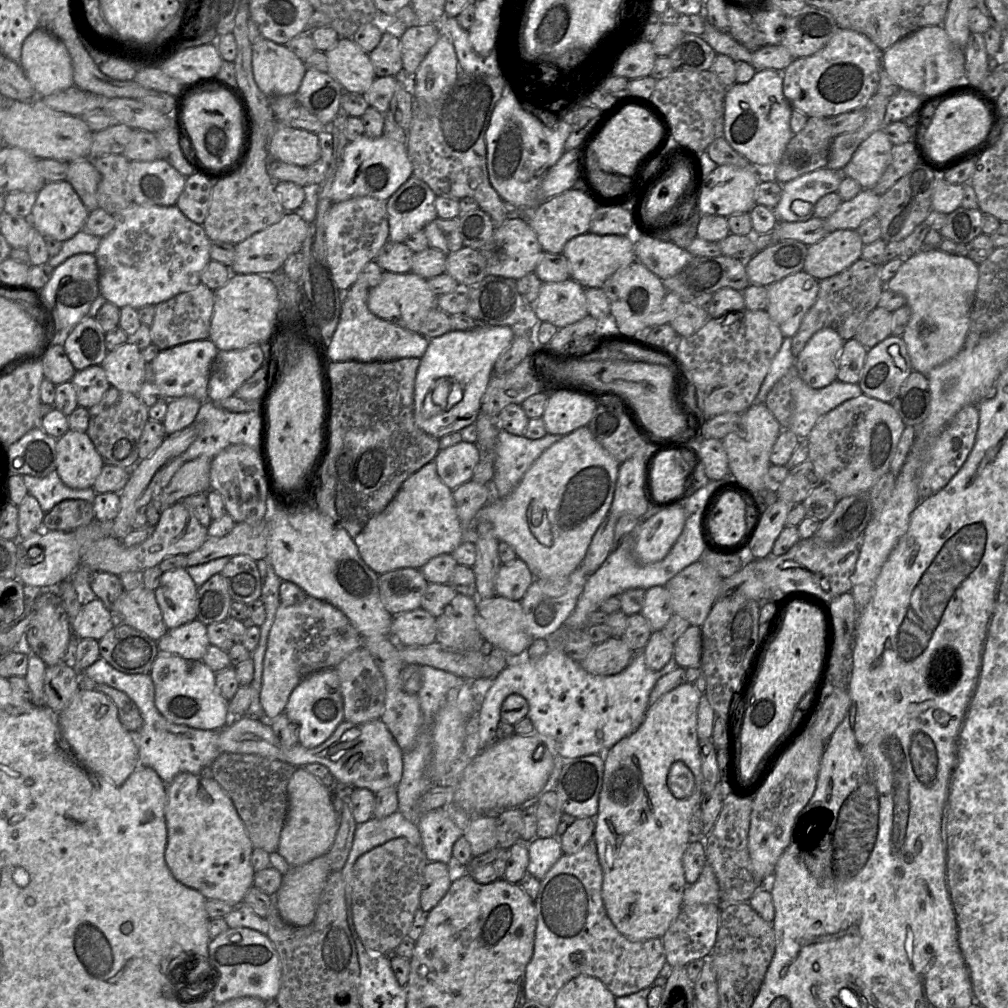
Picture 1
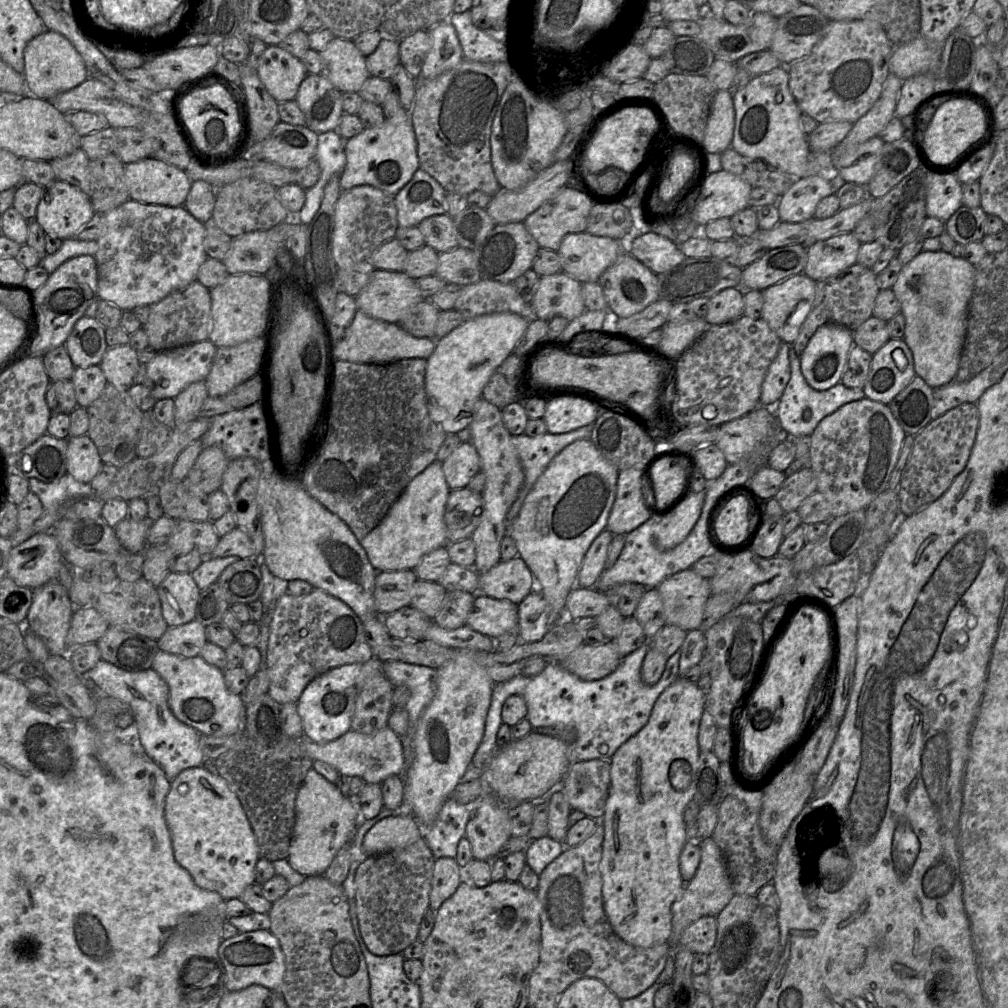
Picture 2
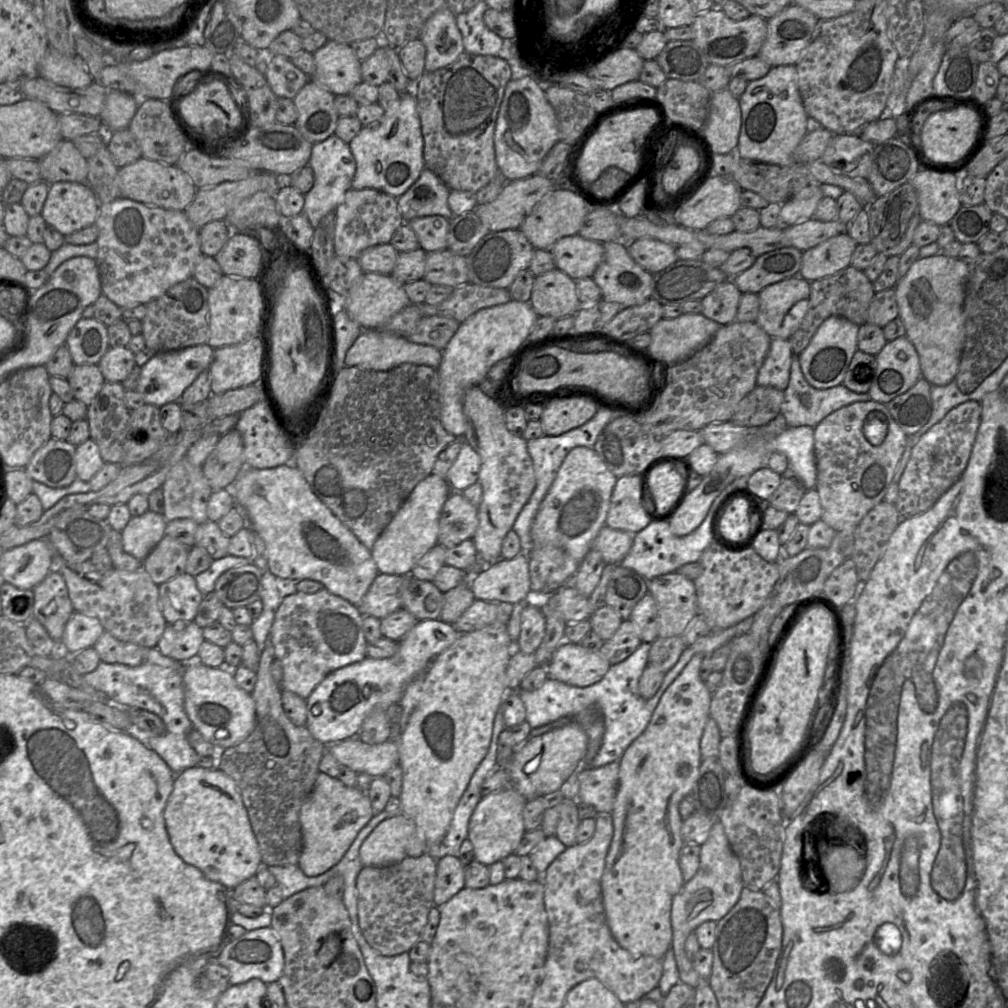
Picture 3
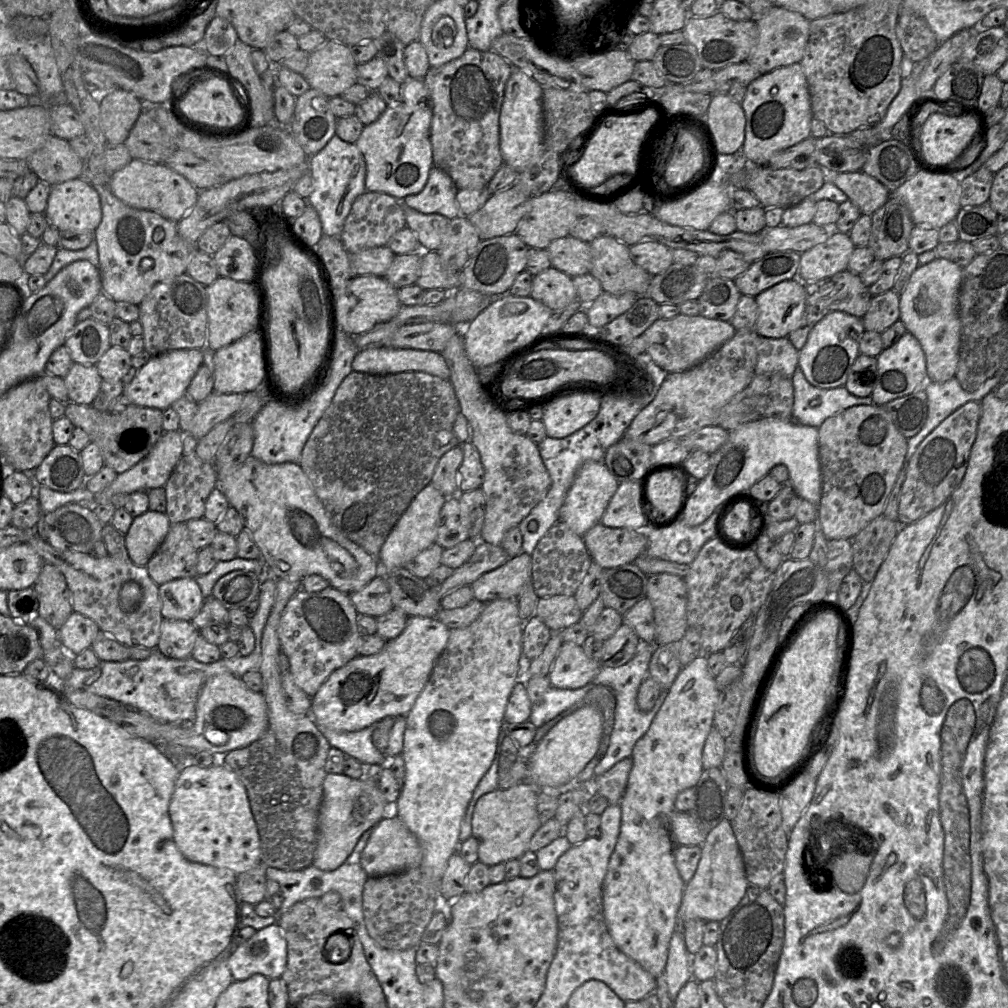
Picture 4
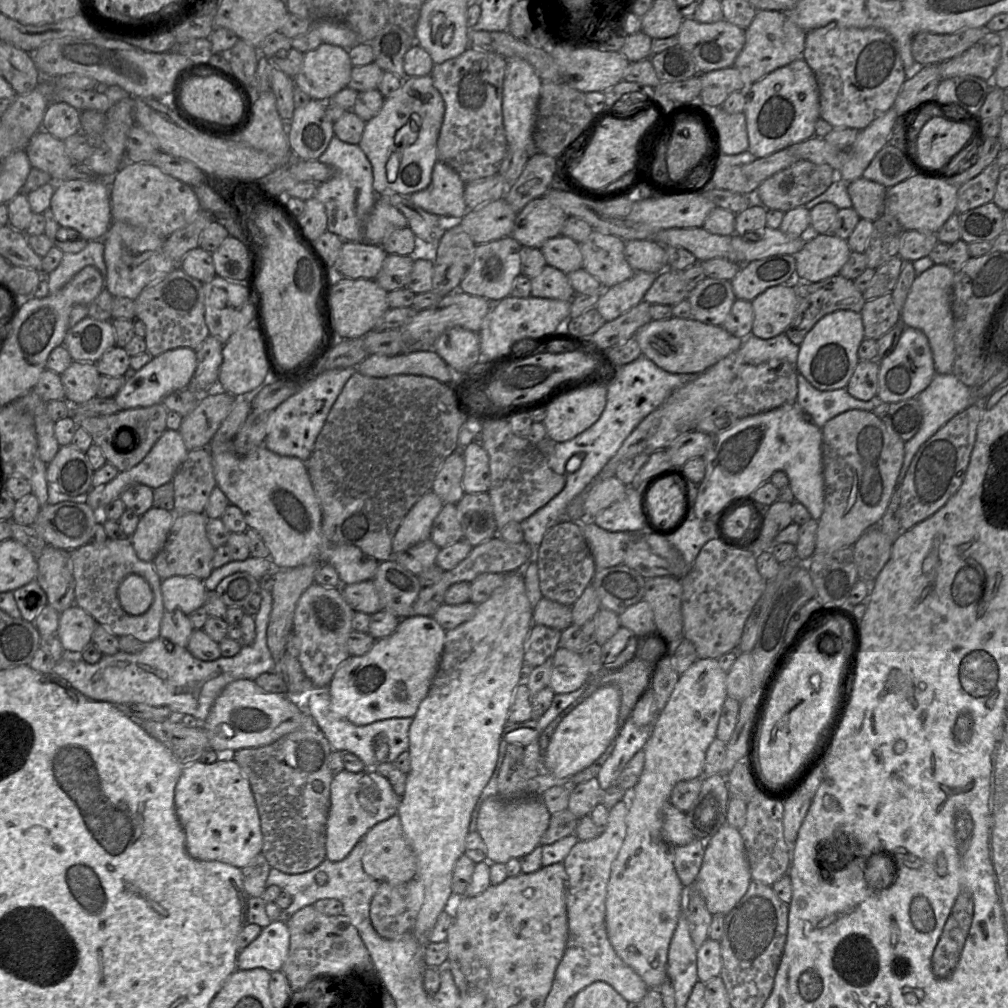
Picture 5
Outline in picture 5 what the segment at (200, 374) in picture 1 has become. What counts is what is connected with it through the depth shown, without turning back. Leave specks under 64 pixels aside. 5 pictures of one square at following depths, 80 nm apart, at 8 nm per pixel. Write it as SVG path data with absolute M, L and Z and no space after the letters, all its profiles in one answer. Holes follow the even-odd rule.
M178 347L165 351L137 370L134 375L126 380L125 384L114 396L121 410L149 407L162 403L170 393L187 388L197 367L196 350L188 347Z

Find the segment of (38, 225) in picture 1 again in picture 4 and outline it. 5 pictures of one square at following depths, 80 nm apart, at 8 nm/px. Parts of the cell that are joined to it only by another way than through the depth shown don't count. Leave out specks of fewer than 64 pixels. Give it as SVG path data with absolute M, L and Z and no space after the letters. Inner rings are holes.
M84 177L54 186L44 212L59 231L92 231L102 219L100 196Z

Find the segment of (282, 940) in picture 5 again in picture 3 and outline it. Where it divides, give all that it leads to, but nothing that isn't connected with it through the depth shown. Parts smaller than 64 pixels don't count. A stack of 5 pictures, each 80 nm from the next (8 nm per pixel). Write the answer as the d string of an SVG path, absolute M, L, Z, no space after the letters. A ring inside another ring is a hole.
M272 927L247 931L237 939L230 939L218 955L218 963L229 971L229 985L238 985L257 978L266 984L278 981L284 969L284 953L276 931Z

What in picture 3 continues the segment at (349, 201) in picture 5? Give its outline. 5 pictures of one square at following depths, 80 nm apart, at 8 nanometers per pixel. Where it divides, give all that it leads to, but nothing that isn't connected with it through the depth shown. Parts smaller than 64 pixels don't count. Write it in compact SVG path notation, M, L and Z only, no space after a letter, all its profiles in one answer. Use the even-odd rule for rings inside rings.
M333 134L324 141L313 144L308 164L314 172L314 185L304 194L302 213L316 228L321 218L329 212L335 212L344 200L346 192L352 189L351 184L356 171L356 162L349 143Z

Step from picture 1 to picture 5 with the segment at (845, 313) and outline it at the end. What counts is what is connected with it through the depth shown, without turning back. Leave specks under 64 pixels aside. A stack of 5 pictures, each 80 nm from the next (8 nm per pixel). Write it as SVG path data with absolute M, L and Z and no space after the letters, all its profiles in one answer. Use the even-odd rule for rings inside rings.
M840 274L834 275L819 282L806 282L797 277L791 283L796 296L795 317L785 331L787 337L796 345L800 346L807 333L826 314L838 310L852 310L861 312L866 300L853 280L844 278Z

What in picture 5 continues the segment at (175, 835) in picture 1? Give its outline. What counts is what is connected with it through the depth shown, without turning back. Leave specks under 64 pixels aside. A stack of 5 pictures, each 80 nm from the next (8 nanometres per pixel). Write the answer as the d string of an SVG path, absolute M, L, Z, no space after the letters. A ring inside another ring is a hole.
M234 760L205 764L196 761L182 769L174 793L175 811L185 833L188 854L197 860L218 861L242 869L261 853L263 835L260 816L248 778Z

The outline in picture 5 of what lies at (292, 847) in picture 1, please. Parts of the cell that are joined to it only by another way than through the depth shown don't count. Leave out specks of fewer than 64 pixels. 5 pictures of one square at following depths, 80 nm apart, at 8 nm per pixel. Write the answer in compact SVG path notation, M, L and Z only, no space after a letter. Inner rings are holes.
M343 770L333 777L330 800L326 829L326 859L338 862L345 859L376 824L398 814L401 797L394 792L387 777L374 771L351 773Z

